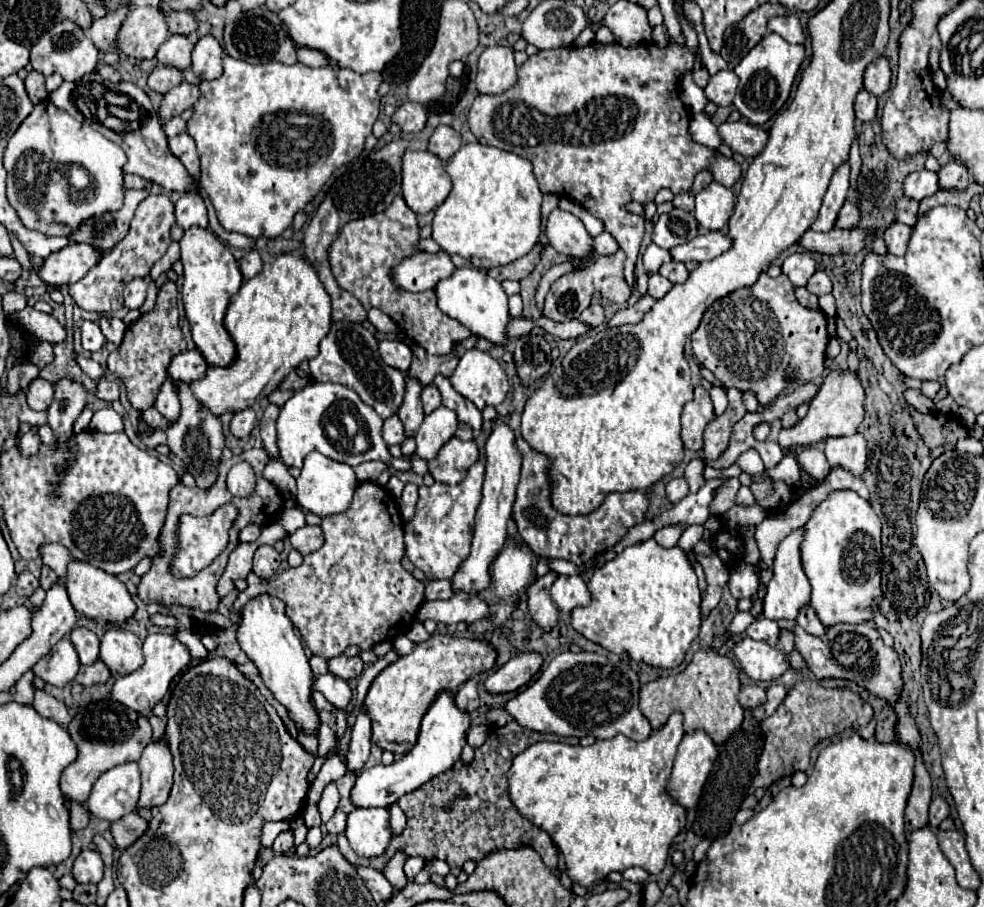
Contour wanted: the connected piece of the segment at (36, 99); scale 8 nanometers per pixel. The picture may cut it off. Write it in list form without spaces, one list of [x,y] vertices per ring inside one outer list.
[[[32,70],[32,72],[26,76],[24,82],[26,82],[26,92],[28,92],[28,96],[30,96],[30,100],[32,100],[34,104],[40,104],[40,102],[46,100],[48,92],[46,92],[46,88],[44,88],[44,74]]]

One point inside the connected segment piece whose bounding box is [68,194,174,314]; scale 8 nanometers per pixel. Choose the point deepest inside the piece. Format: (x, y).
(100, 290)

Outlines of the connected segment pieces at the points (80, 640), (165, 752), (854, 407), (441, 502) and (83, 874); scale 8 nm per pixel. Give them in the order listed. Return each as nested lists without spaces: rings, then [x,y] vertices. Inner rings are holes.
[[[74,628],[72,630],[72,644],[74,644],[82,664],[92,664],[98,660],[100,640],[94,632],[90,632],[86,628]]]
[[[162,736],[160,740],[152,740],[144,750],[142,758],[138,760],[140,774],[142,774],[142,792],[138,806],[154,808],[168,800],[172,788],[172,752],[168,746],[168,738]]]
[[[832,370],[824,384],[820,386],[818,394],[810,400],[808,414],[800,420],[798,426],[786,428],[778,434],[778,444],[782,450],[798,446],[810,446],[818,440],[824,440],[828,436],[850,436],[856,432],[860,422],[864,420],[864,388],[856,372],[852,370]]]
[[[476,462],[466,478],[456,484],[432,484],[420,486],[420,498],[416,504],[414,518],[404,526],[404,540],[406,540],[406,556],[410,562],[420,568],[428,580],[452,578],[456,574],[456,566],[464,562],[470,554],[470,540],[472,540],[472,524],[476,516],[476,508],[482,498],[482,482],[484,482],[484,464]]]
[[[82,850],[80,856],[74,862],[72,876],[80,884],[86,884],[86,882],[98,884],[102,880],[102,876],[104,876],[102,856],[96,850]]]

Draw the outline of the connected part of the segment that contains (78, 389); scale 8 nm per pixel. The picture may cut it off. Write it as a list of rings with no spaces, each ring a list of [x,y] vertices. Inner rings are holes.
[[[70,378],[54,382],[54,400],[48,408],[48,424],[56,432],[58,442],[64,442],[74,434],[72,424],[84,410],[86,402],[88,396],[82,382]]]

